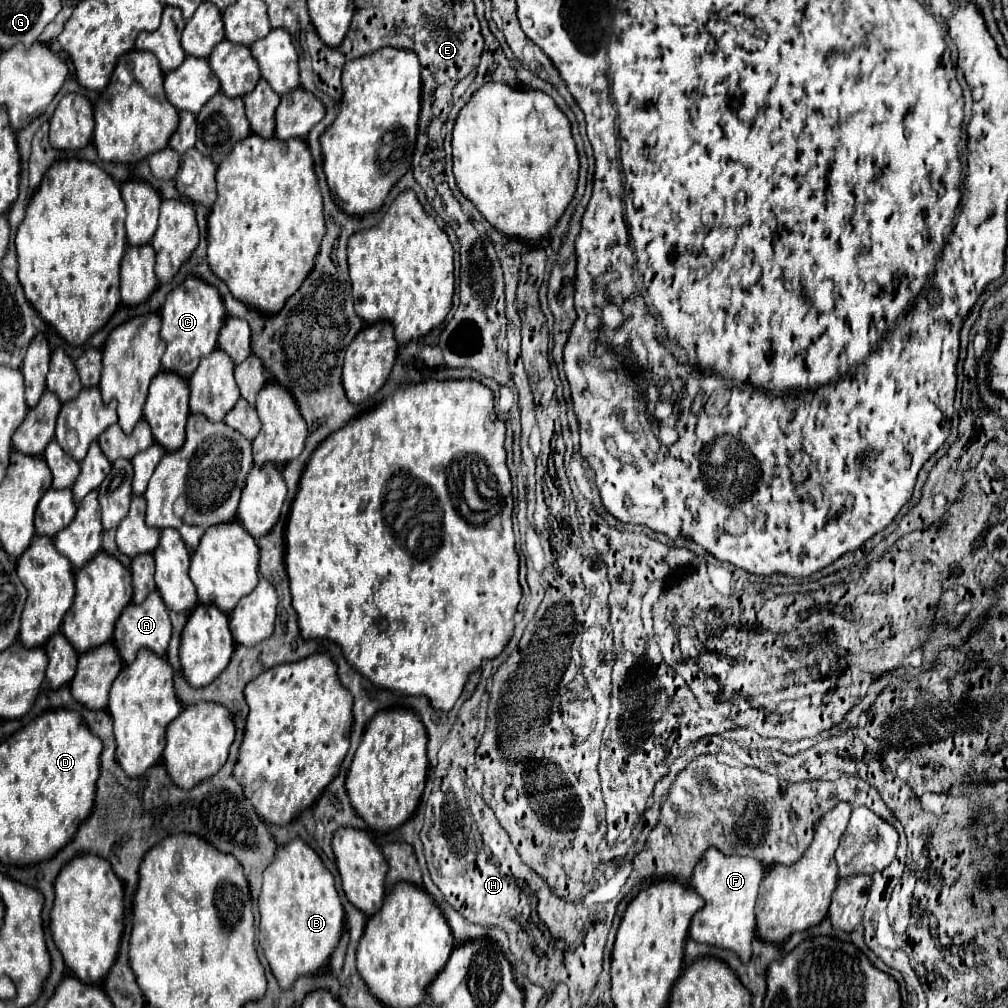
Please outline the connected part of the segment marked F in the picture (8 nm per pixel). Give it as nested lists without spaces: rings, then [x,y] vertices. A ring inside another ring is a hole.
[[[707,849],[691,875],[691,887],[705,901],[693,915],[689,937],[695,943],[715,945],[735,951],[743,963],[751,961],[751,943],[755,939],[755,899],[765,875],[763,863],[753,857],[727,857],[717,849]]]

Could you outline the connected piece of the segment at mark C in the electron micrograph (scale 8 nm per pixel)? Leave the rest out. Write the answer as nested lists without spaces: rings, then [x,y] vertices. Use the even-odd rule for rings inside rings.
[[[189,277],[183,285],[173,289],[167,295],[167,301],[161,309],[161,337],[167,341],[167,351],[161,359],[165,371],[173,371],[185,379],[189,379],[203,355],[209,355],[217,347],[219,331],[227,319],[225,305],[219,291],[213,285],[207,285],[201,279]]]

